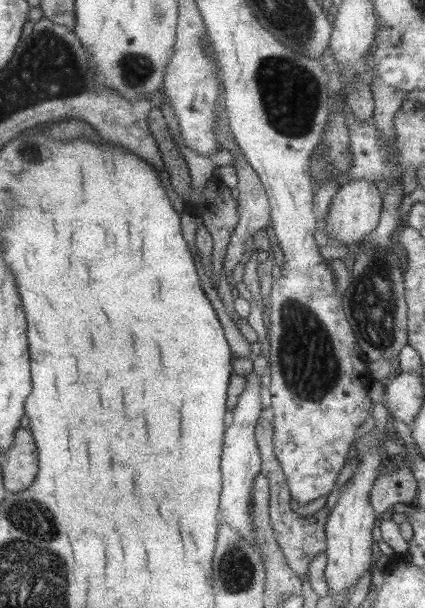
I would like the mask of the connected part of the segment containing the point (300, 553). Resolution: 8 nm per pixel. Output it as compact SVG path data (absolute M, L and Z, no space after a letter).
M264 408L259 415L256 422L254 431L254 442L261 458L261 466L259 473L265 475L269 485L269 518L270 525L272 526L272 533L274 539L280 548L280 551L284 554L286 563L290 566L290 569L300 578L304 575L307 577L308 564L310 560L318 555L325 553L326 541L325 541L325 523L329 518L329 512L326 508L320 508L317 512L313 513L312 517L300 517L295 514L289 504L289 489L287 481L281 465L277 461L273 453L273 411L269 408Z

